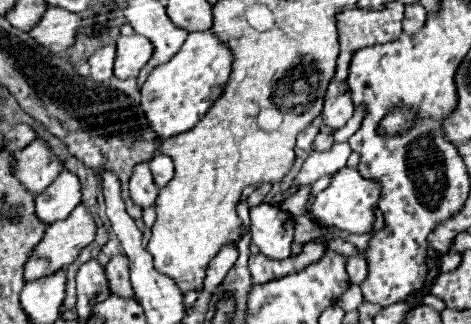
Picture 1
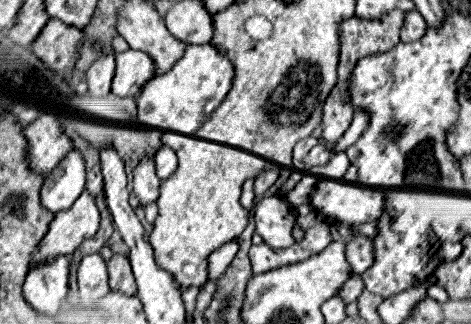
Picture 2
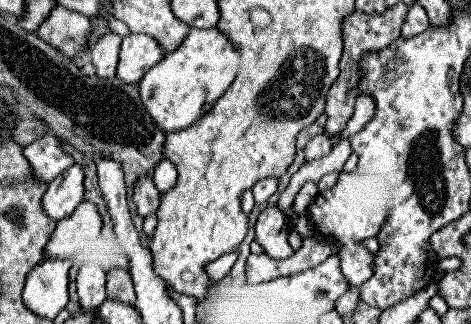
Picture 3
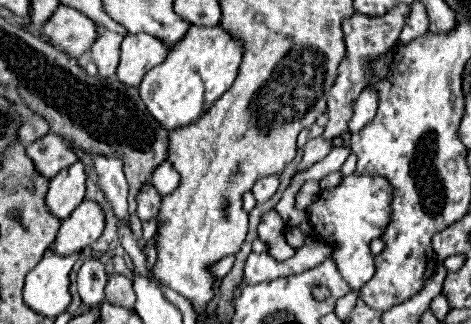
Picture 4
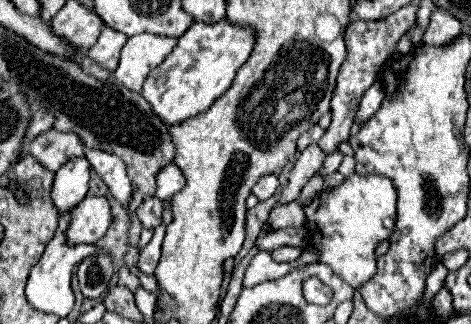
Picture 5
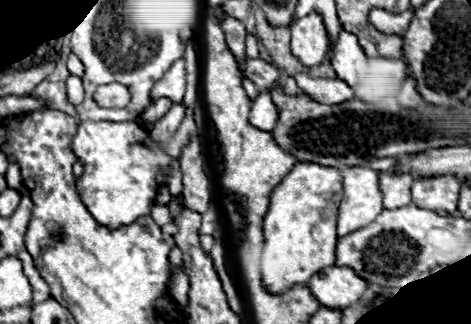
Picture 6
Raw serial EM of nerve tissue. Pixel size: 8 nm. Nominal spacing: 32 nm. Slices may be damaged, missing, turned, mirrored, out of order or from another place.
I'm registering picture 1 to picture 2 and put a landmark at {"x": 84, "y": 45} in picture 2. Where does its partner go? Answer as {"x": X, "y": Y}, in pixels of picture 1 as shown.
{"x": 87, "y": 30}

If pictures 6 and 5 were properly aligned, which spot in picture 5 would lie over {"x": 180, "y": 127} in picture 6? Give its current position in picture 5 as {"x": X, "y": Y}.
{"x": 278, "y": 228}

